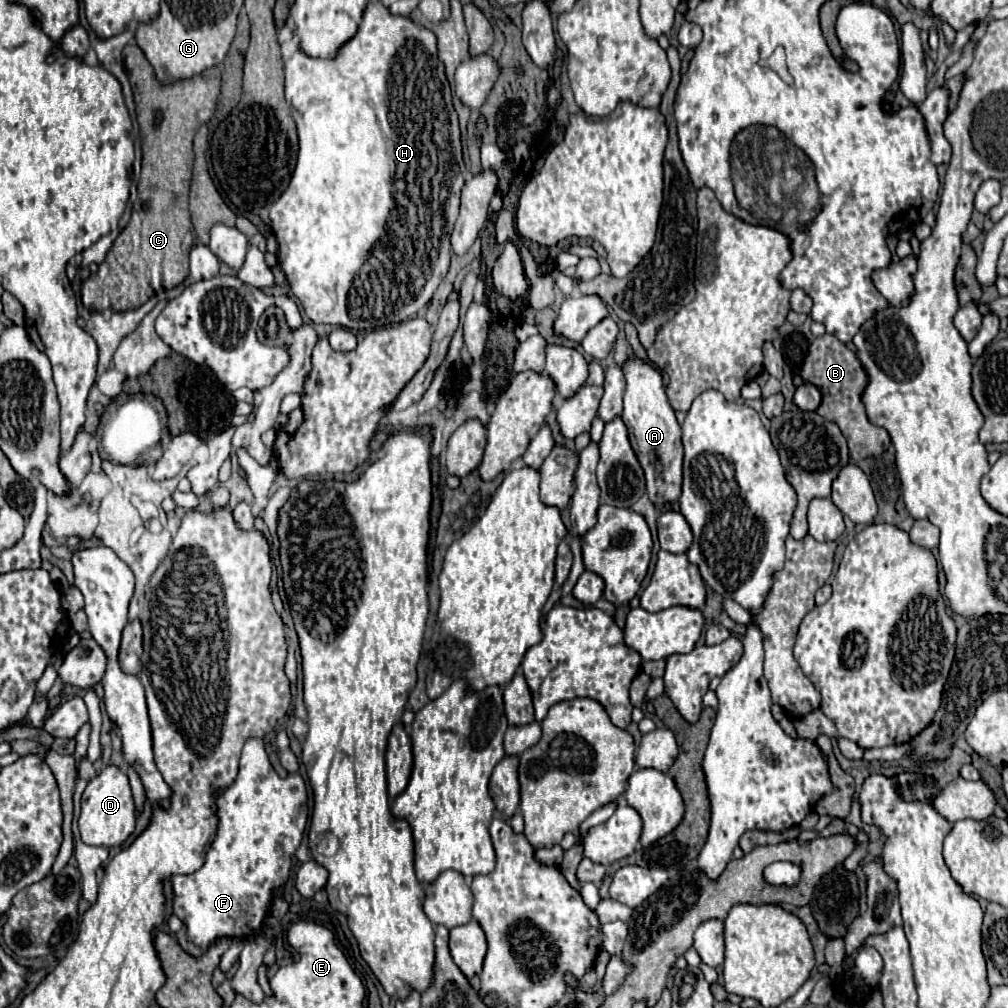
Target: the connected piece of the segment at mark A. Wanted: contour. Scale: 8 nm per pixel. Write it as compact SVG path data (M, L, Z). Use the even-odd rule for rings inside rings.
M631 357L623 367L625 373L625 397L623 397L623 413L621 419L629 429L631 447L645 471L647 479L647 495L657 509L663 509L669 503L675 503L681 495L681 479L683 479L683 445L681 445L681 427L675 419L675 411L671 409L661 375L649 363Z

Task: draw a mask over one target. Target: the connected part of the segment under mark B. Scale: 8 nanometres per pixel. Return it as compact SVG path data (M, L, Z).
M833 335L815 337L815 341L809 347L809 355L801 367L801 379L813 383L821 391L823 399L821 407L817 407L817 413L821 413L821 417L825 417L827 421L839 425L843 437L849 443L849 453L853 461L881 455L891 445L889 433L881 427L871 425L867 419L865 405L861 401L861 393L865 391L865 385L869 381L867 373L861 361L857 361L857 355L849 351L841 341L837 341L837 337Z

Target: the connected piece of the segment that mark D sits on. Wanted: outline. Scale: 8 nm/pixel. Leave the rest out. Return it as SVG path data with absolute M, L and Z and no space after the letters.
M109 765L95 779L89 781L83 793L79 831L81 839L87 845L101 845L101 847L121 847L127 841L127 837L135 831L135 805L131 785L127 775L119 767Z

